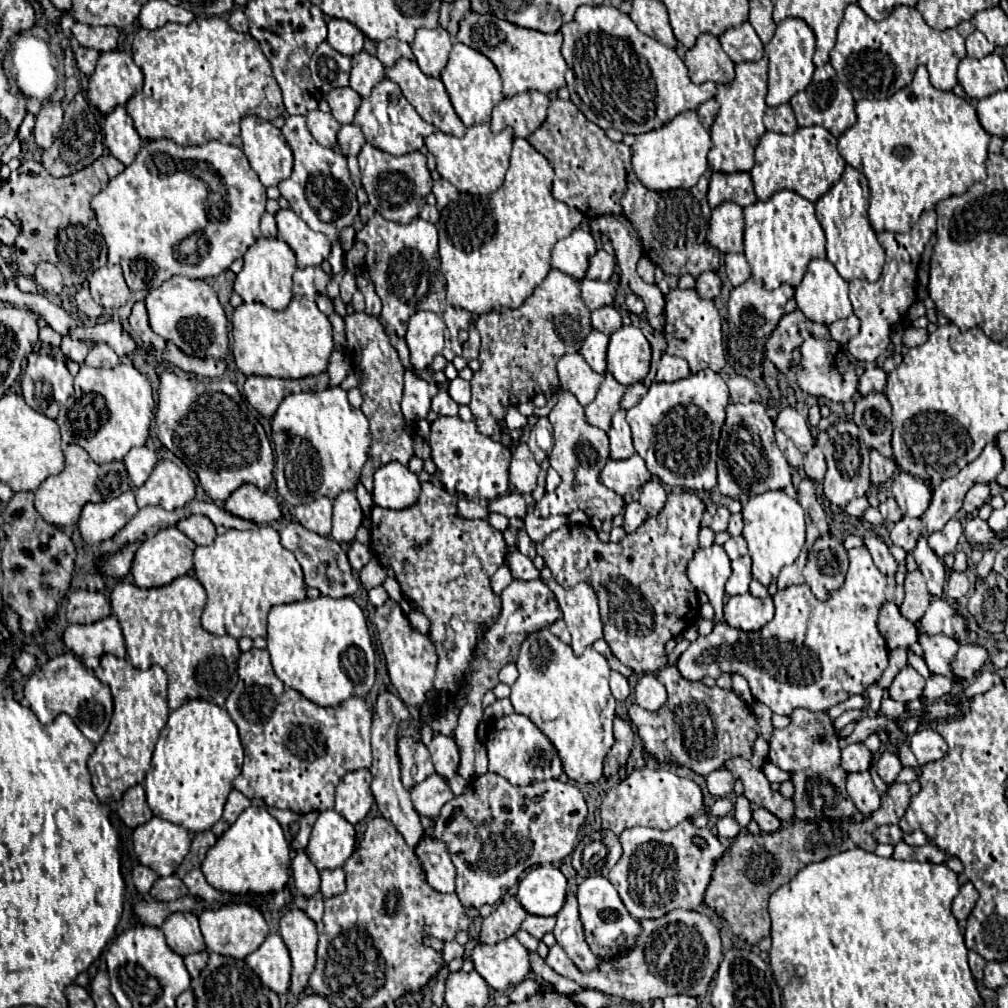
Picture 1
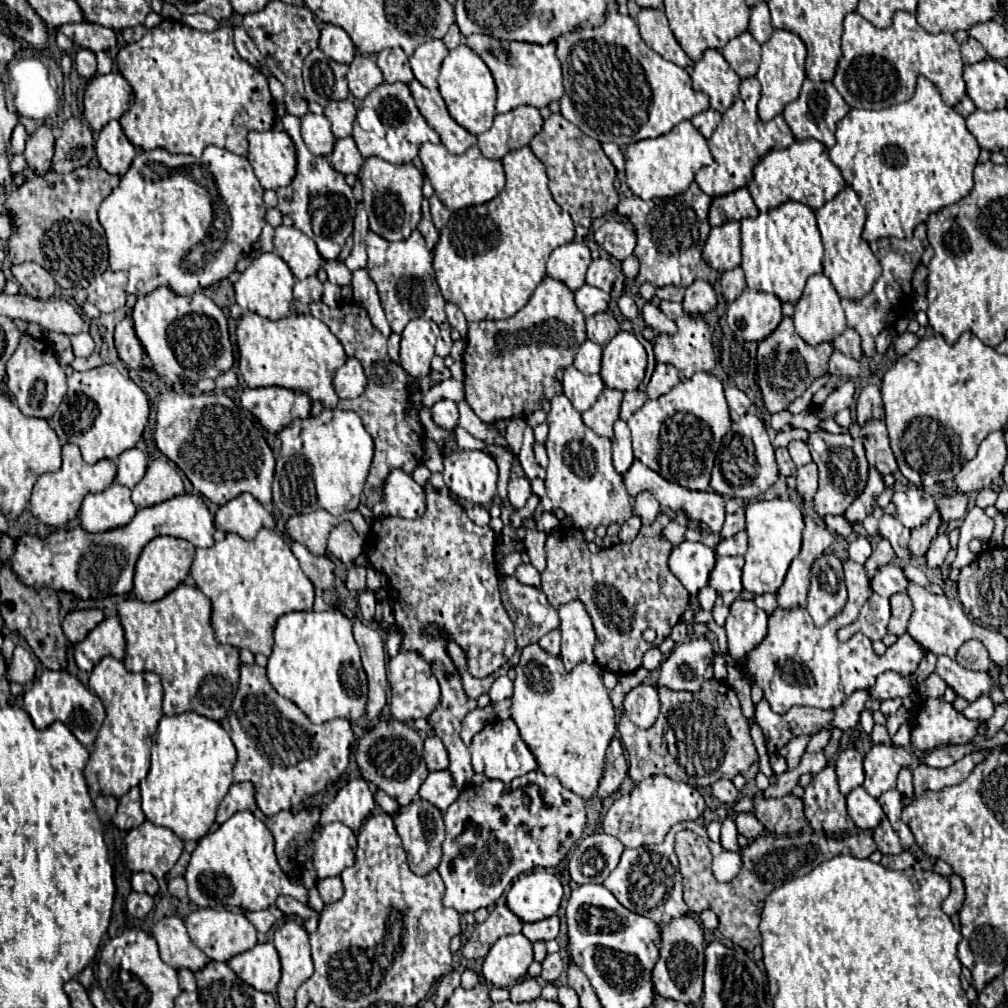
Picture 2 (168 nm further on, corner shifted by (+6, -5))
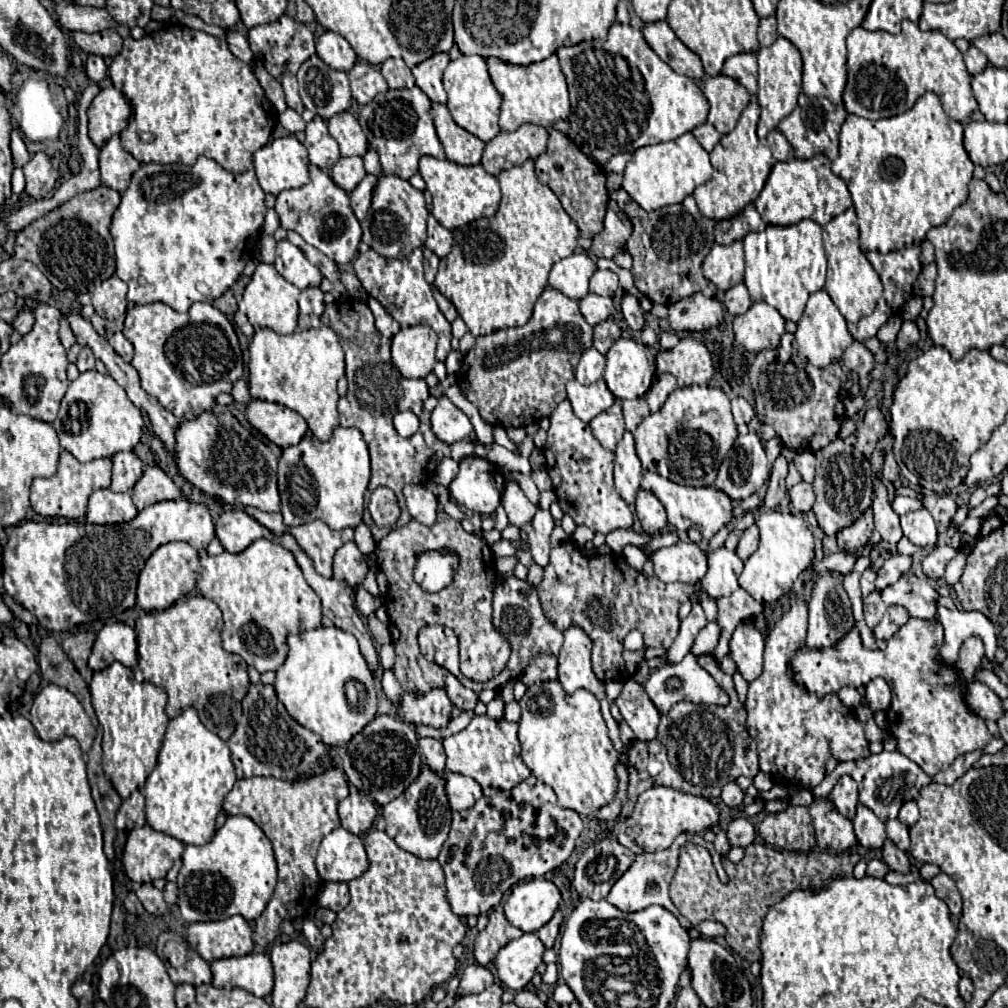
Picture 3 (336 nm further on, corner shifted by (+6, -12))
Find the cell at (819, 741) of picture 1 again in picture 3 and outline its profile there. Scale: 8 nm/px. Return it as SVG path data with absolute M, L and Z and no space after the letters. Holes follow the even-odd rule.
M818 798L810 806L810 816L812 816L812 826L818 838L818 846L822 850L830 852L844 852L852 844L856 844L856 836L852 830L852 822L842 816L830 798Z

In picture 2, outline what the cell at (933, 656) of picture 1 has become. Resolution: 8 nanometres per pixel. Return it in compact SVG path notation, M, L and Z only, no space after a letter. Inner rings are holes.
M940 655L936 663L936 673L966 701L974 701L982 695L990 695L994 683L988 673L976 673L960 667L956 661Z

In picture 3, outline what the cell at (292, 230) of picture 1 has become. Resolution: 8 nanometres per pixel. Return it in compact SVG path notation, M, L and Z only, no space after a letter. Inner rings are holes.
M280 240L276 244L274 266L288 282L292 282L300 290L304 290L308 286L318 286L320 280L322 280L318 266L308 262L304 252L288 240Z

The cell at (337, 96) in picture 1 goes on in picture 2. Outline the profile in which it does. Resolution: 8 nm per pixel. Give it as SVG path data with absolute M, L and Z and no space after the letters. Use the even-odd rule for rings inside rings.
M332 101L324 109L324 115L332 123L332 133L336 139L352 135L352 123L356 119L356 107L352 101Z

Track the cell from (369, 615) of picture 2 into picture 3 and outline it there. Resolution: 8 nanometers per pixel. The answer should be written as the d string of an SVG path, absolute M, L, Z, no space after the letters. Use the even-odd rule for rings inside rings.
M372 614L372 616L368 616L368 618L366 618L366 622L368 622L368 628L370 628L370 632L372 632L372 636L374 636L376 644L390 642L390 632L388 632L388 626L386 626L386 624L382 624L374 614Z

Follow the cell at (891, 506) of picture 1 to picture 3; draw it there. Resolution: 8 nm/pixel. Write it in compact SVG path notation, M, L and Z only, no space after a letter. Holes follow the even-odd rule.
M901 495L895 496L891 506L898 515L903 514L905 511L911 512L923 507L920 500Z

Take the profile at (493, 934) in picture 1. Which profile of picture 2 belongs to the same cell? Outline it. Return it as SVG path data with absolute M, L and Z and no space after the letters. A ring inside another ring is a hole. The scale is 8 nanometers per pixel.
M504 897L496 901L496 905L490 909L490 917L474 929L466 945L462 947L462 955L466 959L482 961L490 947L504 935L520 933L522 931L522 921L508 909Z

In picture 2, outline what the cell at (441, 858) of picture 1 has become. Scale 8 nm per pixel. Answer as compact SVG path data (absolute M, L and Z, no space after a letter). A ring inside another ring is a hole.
M416 795L412 799L412 803L400 807L398 815L392 815L392 819L394 819L394 827L402 839L402 845L408 853L410 869L418 875L424 875L424 873L430 873L432 869L436 869L440 865L442 841L444 841L444 831L446 831L442 811L438 811L432 803L426 803L424 799L420 799Z

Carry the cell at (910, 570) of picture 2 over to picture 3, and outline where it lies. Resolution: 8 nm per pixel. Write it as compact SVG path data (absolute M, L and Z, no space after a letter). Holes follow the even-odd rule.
M937 604L937 617L944 624L944 646L942 646L942 660L946 664L954 664L958 656L958 648L966 640L966 632L972 636L982 638L986 646L986 658L992 664L998 664L996 650L998 650L998 638L994 634L992 622L978 612L964 612L964 610L948 610Z

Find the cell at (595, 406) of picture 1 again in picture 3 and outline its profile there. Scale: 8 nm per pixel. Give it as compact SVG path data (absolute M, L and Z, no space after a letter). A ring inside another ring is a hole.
M614 400L614 404L600 412L590 420L590 428L594 438L608 450L614 450L618 440L624 434L624 418L622 418L622 400Z

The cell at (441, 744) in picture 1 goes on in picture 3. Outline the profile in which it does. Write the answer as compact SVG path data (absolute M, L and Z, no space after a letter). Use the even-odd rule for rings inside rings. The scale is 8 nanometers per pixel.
M420 738L420 748L422 748L422 760L430 766L434 772L444 772L446 770L446 754L442 750L442 740L436 738Z

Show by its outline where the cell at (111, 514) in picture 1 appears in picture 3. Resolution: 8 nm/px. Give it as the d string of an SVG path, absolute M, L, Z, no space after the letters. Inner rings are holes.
M110 488L94 490L88 500L86 522L88 524L120 524L136 518L138 510L128 492L118 494Z

